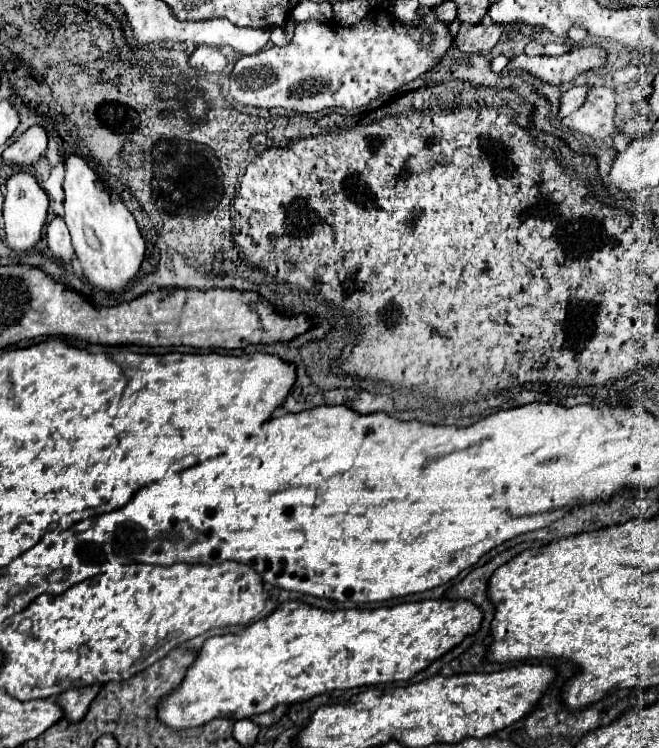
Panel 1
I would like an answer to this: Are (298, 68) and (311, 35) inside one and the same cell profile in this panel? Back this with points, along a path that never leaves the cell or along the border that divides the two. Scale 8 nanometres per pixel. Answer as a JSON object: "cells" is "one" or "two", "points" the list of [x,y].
{"cells":"one","points":[[301,52]]}

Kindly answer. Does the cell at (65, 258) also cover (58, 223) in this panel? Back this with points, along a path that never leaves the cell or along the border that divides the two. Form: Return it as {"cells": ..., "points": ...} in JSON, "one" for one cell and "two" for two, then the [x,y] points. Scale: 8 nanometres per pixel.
{"cells":"one","points":[[55,243]]}

